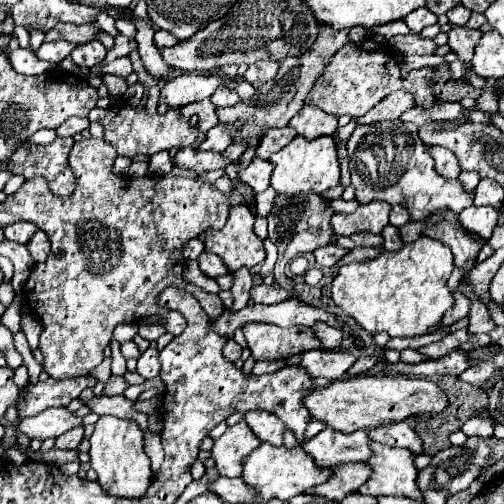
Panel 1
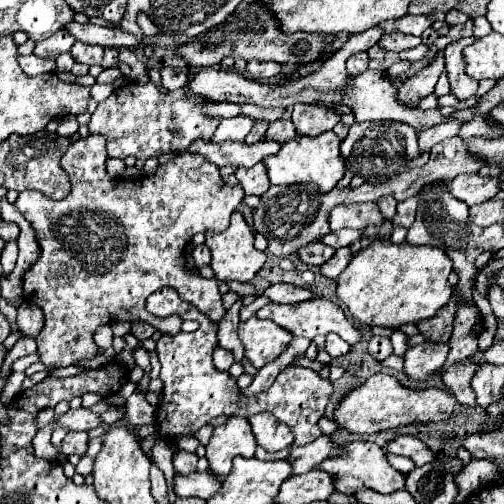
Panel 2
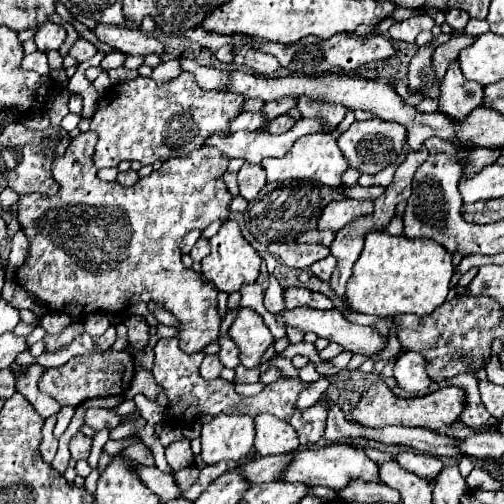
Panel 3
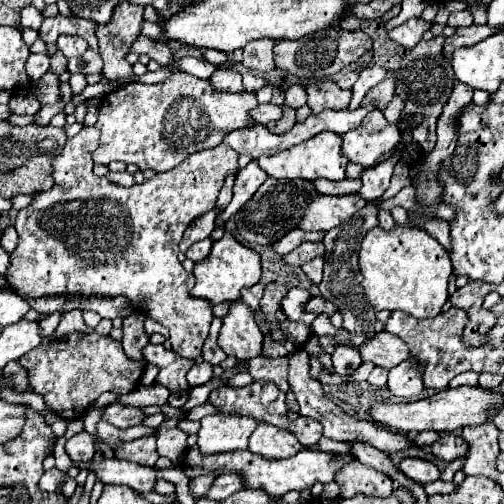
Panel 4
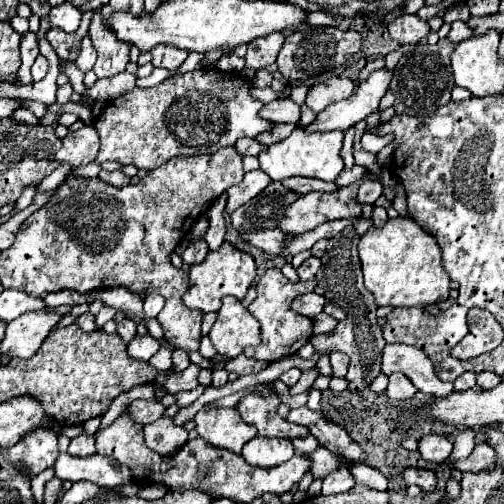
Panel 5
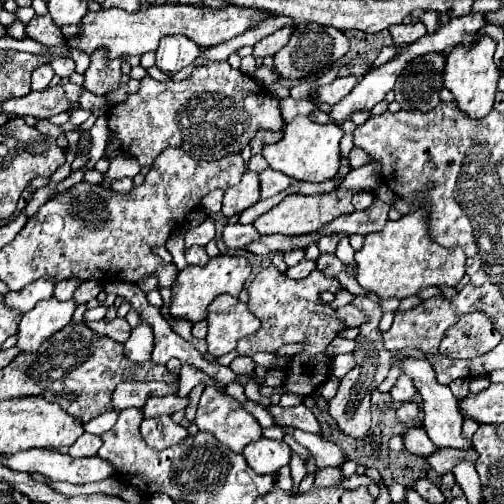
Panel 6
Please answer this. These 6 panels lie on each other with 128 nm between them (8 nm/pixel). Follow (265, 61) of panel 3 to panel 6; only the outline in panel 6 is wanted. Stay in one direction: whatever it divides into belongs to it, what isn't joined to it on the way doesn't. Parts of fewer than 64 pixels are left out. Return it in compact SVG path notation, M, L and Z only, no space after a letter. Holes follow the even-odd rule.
M282 28L282 30L278 30L278 32L266 36L266 38L260 40L258 44L254 44L254 54L252 54L252 56L258 58L258 60L262 60L262 58L266 58L266 56L274 56L280 48L286 46L290 34L292 34L292 28Z

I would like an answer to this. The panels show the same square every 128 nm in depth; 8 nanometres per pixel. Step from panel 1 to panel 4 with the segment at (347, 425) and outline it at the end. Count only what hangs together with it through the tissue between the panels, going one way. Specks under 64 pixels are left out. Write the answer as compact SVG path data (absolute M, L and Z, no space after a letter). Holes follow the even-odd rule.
M458 386L442 390L430 398L418 400L418 402L406 402L406 404L388 404L380 402L370 408L370 416L378 426L390 428L390 430L402 430L402 432L422 432L422 430L436 430L436 432L448 432L458 430L472 424L484 424L488 420L488 408L500 404L500 396L490 390L472 388L472 386Z

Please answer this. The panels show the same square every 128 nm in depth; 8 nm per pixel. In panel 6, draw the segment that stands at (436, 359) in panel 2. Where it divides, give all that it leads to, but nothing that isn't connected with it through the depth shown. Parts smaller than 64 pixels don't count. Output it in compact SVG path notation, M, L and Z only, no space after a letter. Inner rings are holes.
M400 374L398 380L396 380L396 384L390 390L392 400L396 400L396 402L408 402L414 394L416 394L416 388L414 388L412 380L406 374Z

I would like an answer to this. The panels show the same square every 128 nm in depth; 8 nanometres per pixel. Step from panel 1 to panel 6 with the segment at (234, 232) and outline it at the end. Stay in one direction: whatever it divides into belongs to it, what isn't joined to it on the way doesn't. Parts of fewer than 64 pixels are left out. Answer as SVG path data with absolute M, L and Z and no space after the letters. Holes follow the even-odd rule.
M218 254L214 258L210 258L210 262L206 266L186 266L174 286L172 286L172 304L170 304L170 314L174 318L186 318L190 322L200 322L206 318L208 314L208 306L212 304L212 300L220 294L230 294L234 298L238 298L238 294L244 288L246 278L250 276L252 266L246 258L242 256L228 256L228 254Z

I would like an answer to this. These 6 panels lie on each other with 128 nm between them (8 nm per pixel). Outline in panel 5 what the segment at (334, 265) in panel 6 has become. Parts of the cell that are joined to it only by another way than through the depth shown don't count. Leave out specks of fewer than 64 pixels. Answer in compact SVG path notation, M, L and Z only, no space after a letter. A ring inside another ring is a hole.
M352 224L328 240L326 252L322 256L320 272L316 274L316 282L318 286L324 288L324 298L328 302L334 302L336 306L344 308L346 318L340 320L338 326L330 334L314 336L310 340L314 350L321 354L316 364L321 375L332 376L329 361L331 352L344 352L350 356L350 368L348 368L346 380L350 382L348 390L354 390L354 392L360 392L362 388L370 384L370 380L376 378L376 374L380 372L382 348L386 344L382 338L382 328L376 322L378 306L374 302L374 296L362 284L362 270L360 270L360 258L358 258L358 248L356 248L358 242L360 242L360 236Z

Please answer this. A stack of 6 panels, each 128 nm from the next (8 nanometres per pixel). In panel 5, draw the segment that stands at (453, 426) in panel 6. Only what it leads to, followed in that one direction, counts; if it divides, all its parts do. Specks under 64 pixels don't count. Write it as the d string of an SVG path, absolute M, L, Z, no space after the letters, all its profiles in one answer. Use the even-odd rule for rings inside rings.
M386 344L382 352L382 372L402 372L412 380L412 384L432 396L448 396L452 392L452 382L442 382L434 374L434 366L428 356L406 344Z

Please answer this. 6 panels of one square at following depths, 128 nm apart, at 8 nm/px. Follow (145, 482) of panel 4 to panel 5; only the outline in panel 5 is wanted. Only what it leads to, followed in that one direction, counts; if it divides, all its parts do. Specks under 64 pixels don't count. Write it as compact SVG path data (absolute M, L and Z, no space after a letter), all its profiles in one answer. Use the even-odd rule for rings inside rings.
M60 454L54 464L54 472L60 480L72 480L72 482L88 480L94 482L96 486L106 486L106 488L132 482L132 472L128 466L110 460L108 456L102 454L92 454L88 458L74 458L70 454Z

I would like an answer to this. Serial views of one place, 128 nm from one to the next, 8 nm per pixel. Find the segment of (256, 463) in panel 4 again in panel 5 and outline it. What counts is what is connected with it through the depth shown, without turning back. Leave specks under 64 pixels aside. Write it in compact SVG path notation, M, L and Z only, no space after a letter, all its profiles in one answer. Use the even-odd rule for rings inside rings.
M128 416L116 418L108 428L96 432L96 448L98 454L110 456L118 460L120 464L126 464L134 480L144 482L164 482L170 490L192 490L192 488L204 488L206 492L216 492L216 496L228 496L236 502L252 502L254 498L270 492L270 494L284 494L290 492L292 486L296 486L306 472L310 472L310 458L304 454L294 454L288 462L272 468L258 468L248 464L240 454L226 452L224 448L212 448L210 444L204 444L204 440L188 440L180 452L176 452L170 458L164 458L156 452L152 452L144 442L142 424L136 424L128 420Z

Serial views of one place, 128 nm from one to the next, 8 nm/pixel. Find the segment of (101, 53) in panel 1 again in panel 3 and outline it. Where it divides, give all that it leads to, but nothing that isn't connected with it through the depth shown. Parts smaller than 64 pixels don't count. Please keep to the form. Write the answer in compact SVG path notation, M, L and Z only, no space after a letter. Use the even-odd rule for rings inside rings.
M78 38L78 40L74 42L74 46L70 48L70 56L72 56L72 58L76 58L78 62L84 62L84 60L92 58L96 52L98 52L98 50L96 50L96 46L94 46L92 42L84 40L84 38Z

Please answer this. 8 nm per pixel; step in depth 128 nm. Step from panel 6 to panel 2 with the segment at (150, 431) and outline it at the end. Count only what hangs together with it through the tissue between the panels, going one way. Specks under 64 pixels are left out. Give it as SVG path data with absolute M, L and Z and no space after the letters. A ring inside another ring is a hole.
M180 450L174 456L174 470L178 470L180 474L192 474L192 472L196 472L196 464L198 464L198 456L192 454L192 452Z

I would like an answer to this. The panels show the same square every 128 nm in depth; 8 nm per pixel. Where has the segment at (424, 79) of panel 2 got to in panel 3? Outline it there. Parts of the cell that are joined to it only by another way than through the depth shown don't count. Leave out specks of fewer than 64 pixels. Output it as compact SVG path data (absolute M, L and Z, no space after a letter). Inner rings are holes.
M462 34L462 36L456 36L452 38L450 42L446 44L440 44L434 54L432 54L432 68L436 72L436 78L444 78L446 74L446 68L450 64L450 60L454 60L458 56L458 52L466 46L470 46L474 42L474 36L468 36L468 34Z

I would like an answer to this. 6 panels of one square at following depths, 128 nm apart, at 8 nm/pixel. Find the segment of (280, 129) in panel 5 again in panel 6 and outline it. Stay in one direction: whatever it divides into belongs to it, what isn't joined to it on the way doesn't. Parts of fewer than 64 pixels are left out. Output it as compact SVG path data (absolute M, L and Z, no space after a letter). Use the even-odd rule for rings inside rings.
M260 130L252 140L250 140L250 146L252 146L252 154L258 154L260 148L264 144L276 144L278 140L282 138L282 130L280 132L270 132L270 130Z

